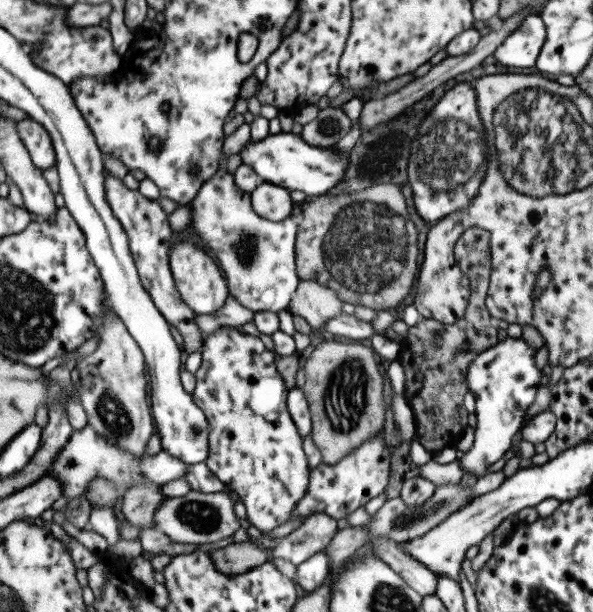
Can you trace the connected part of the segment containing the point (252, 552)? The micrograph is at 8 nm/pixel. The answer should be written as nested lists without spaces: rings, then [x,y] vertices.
[[[252,540],[216,549],[209,552],[214,568],[222,574],[234,575],[253,569],[264,564],[269,558],[269,553],[262,546],[252,543]]]

